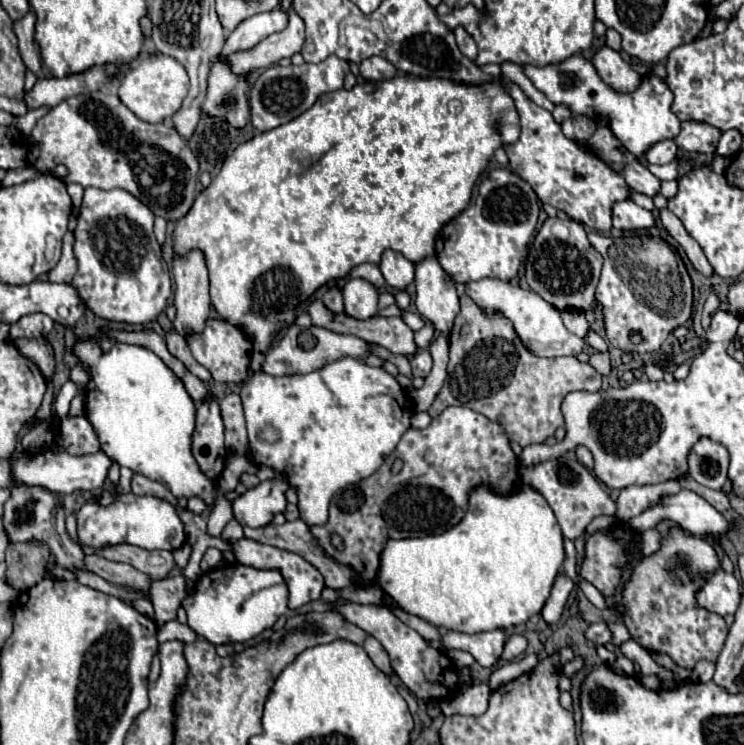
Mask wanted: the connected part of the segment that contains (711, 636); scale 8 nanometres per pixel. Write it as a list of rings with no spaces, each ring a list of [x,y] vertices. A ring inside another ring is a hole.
[[[672,529],[658,553],[634,565],[634,573],[624,585],[626,613],[622,619],[630,635],[648,651],[664,651],[684,669],[692,669],[700,659],[714,661],[722,651],[728,627],[720,615],[694,609],[694,589],[702,585],[702,573],[712,573],[718,567],[718,555],[708,541]]]

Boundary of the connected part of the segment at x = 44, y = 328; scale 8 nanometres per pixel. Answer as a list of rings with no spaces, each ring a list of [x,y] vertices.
[[[30,315],[30,317],[22,317],[16,325],[10,325],[10,341],[16,341],[20,337],[26,337],[26,339],[32,339],[32,337],[44,337],[52,331],[54,327],[54,321],[46,315]]]

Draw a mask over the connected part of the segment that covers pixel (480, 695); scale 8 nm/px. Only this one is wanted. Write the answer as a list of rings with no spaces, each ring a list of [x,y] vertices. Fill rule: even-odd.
[[[486,683],[470,685],[470,687],[458,689],[454,695],[444,699],[440,703],[440,707],[442,707],[442,713],[446,717],[450,717],[450,715],[472,715],[472,717],[478,717],[478,715],[486,713],[490,695],[492,695],[492,689]]]

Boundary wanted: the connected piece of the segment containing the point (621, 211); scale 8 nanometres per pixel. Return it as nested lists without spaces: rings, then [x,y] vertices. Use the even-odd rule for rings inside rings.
[[[620,201],[614,205],[614,227],[616,229],[626,229],[626,231],[636,231],[644,227],[654,227],[656,219],[650,211],[638,207],[634,201]]]

